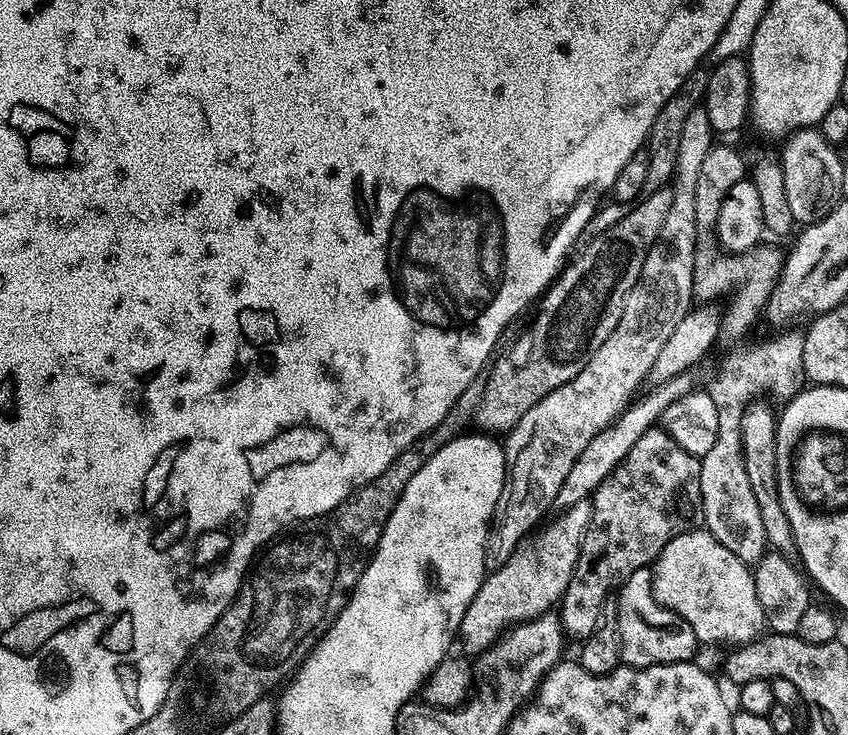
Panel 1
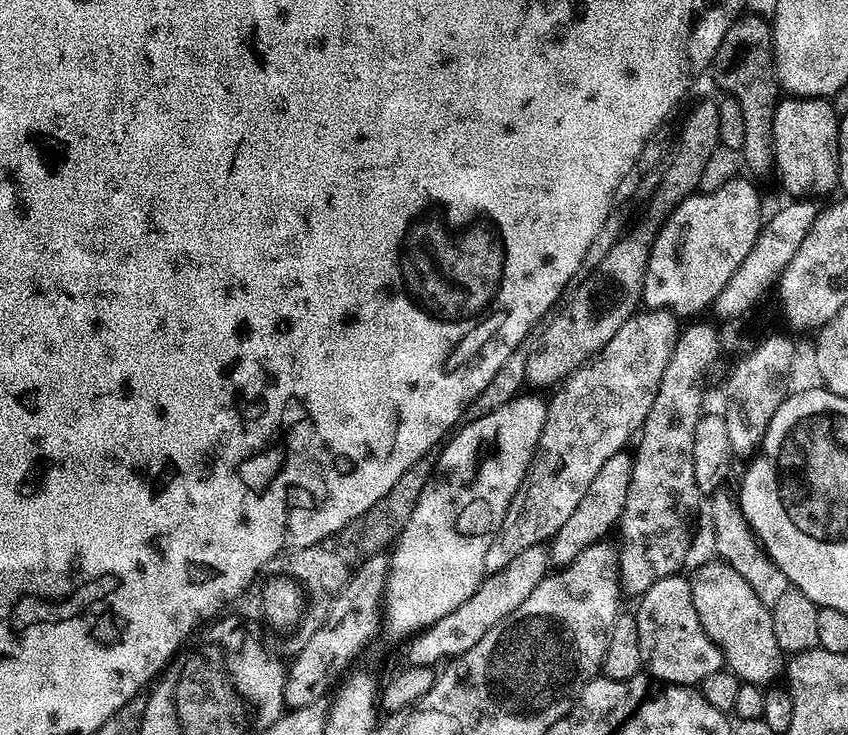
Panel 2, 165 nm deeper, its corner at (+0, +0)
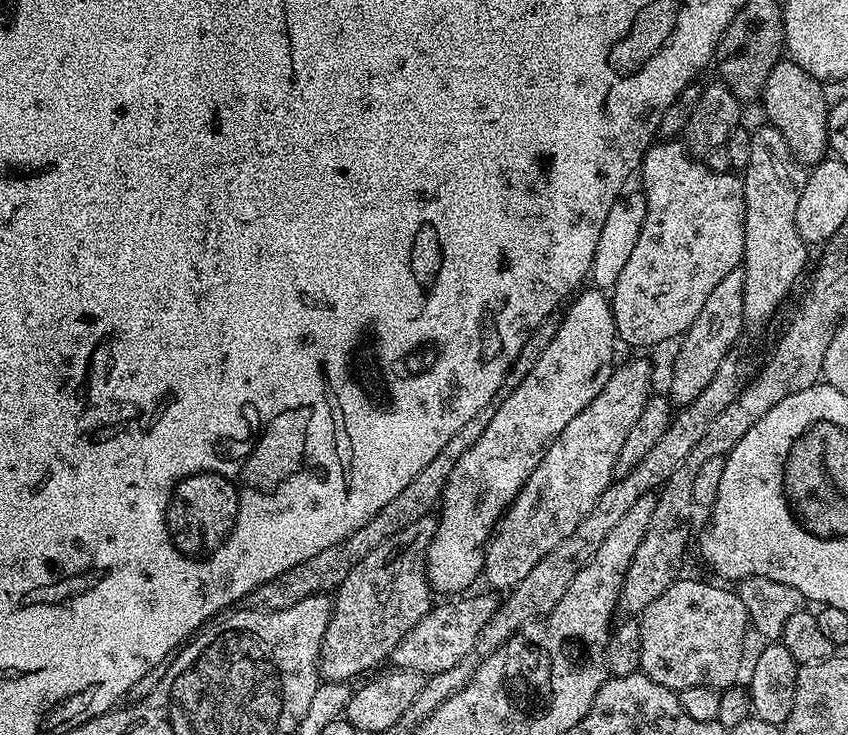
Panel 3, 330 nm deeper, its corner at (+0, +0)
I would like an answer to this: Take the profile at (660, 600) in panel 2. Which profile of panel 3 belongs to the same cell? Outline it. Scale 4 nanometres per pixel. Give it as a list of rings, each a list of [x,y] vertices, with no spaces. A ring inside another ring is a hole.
[[[677,578],[639,614],[638,623],[642,638],[640,671],[654,682],[673,690],[703,684],[723,690],[737,683],[736,675],[744,660],[744,635],[750,632],[746,606],[742,606],[739,591],[732,589],[731,592],[704,580]]]

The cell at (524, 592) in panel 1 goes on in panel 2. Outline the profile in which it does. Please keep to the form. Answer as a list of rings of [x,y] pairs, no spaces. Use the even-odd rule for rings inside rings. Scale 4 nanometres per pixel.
[[[621,450],[607,460],[594,474],[594,482],[582,494],[582,502],[578,502],[574,514],[562,522],[562,530],[558,530],[550,541],[551,563],[556,566],[572,564],[582,550],[586,550],[591,544],[599,544],[605,539],[608,531],[615,529],[620,522],[620,515],[626,506],[626,490],[630,486],[630,474],[632,473],[632,456],[627,451]]]

